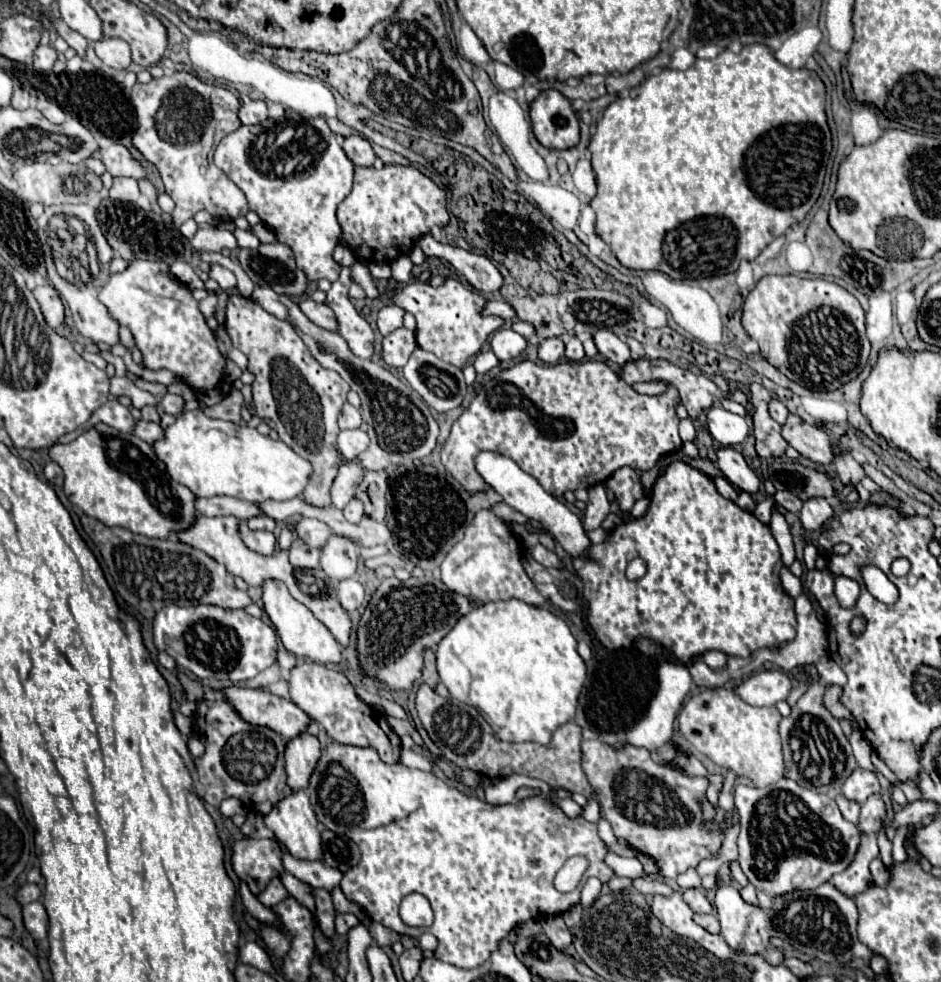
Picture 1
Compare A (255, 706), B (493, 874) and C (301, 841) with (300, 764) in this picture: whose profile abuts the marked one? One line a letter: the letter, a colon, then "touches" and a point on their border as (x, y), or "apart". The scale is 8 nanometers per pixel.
A: touches (296, 736)
B: touches (314, 769)
C: touches (296, 791)

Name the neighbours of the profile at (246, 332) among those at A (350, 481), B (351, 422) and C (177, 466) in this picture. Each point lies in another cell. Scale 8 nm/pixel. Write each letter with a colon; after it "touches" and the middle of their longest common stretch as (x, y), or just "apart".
A: touches (333, 481)
B: touches (338, 416)
C: touches (302, 457)

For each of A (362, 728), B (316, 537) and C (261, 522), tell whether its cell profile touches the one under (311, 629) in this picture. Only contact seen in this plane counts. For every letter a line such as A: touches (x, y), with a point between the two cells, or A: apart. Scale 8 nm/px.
A: touches (317, 661)
B: apart
C: apart

